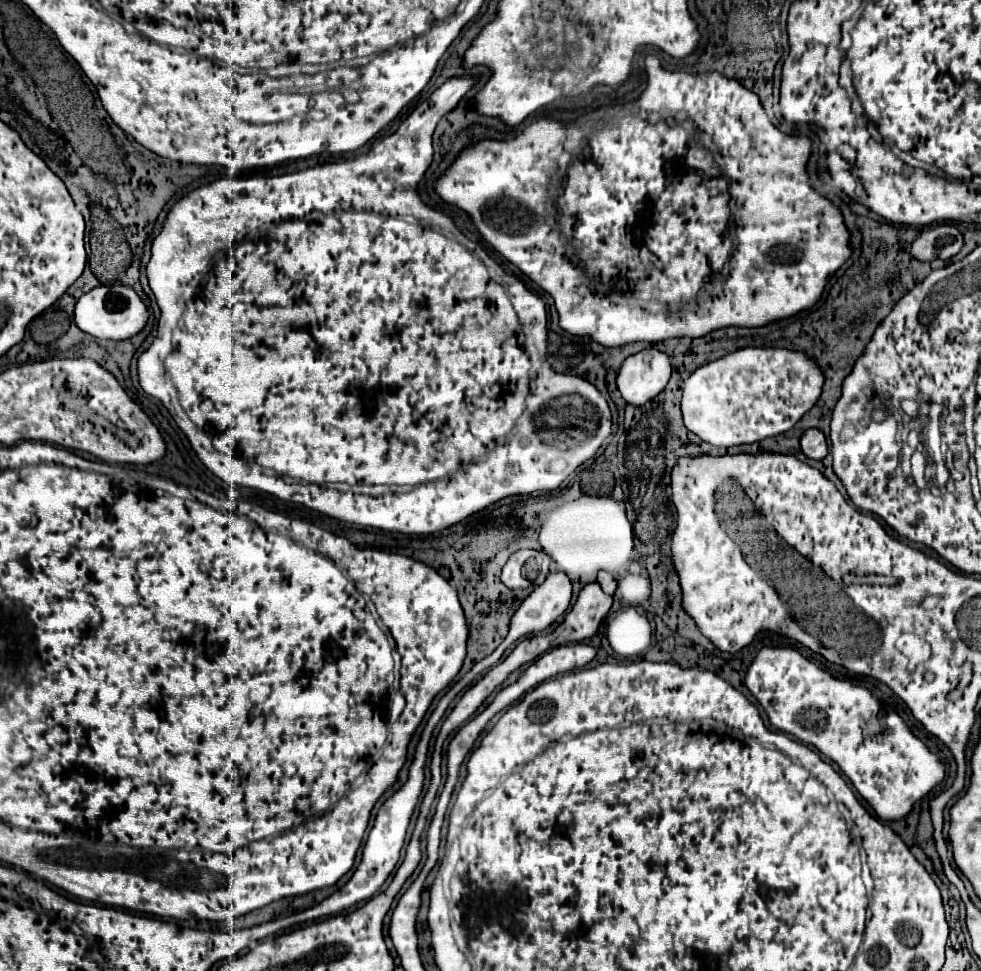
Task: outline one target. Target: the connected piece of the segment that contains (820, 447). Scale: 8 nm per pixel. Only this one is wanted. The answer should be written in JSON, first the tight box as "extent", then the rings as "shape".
{"extent":[801,428,829,460],"shape":[[[815,428],[807,430],[803,434],[803,438],[801,438],[801,450],[811,460],[823,460],[827,456],[827,452],[829,452],[827,450],[827,440],[825,440],[823,432],[815,430]]]}

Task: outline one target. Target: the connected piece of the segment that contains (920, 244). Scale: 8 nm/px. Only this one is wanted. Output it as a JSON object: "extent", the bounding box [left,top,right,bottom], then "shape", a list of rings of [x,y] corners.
{"extent":[911,226,963,262],"shape":[[[937,226],[937,230],[925,230],[911,244],[911,256],[919,262],[931,262],[935,258],[949,260],[963,246],[963,236],[955,226]]]}

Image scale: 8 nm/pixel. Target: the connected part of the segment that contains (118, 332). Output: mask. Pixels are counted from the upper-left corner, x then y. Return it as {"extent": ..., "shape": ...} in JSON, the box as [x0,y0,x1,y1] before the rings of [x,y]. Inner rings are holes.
{"extent":[73,284,149,340],"shape":[[[111,284],[111,286],[97,286],[91,292],[83,294],[75,304],[73,320],[79,330],[83,330],[93,338],[127,340],[143,330],[143,326],[147,324],[147,316],[149,312],[133,288],[123,284]]]}

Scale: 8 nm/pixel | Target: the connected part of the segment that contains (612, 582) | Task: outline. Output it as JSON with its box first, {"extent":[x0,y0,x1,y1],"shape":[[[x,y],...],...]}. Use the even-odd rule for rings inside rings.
{"extent":[597,572,617,594],"shape":[[[599,572],[597,582],[601,584],[603,592],[607,592],[607,594],[613,594],[613,592],[615,592],[615,588],[617,588],[617,580],[615,580],[615,576],[613,576],[613,574],[609,574],[609,572]]]}

